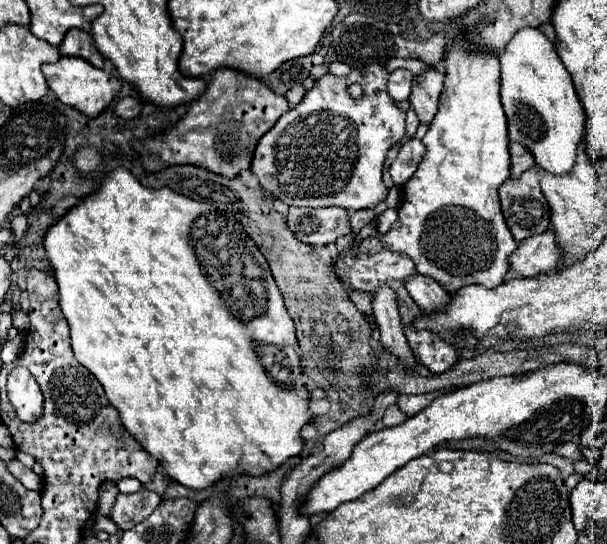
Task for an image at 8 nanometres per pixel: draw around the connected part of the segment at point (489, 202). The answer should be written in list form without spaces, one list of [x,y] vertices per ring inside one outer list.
[[[448,45],[446,81],[440,95],[440,107],[422,139],[426,145],[426,157],[418,165],[418,171],[402,185],[402,203],[398,207],[400,229],[390,229],[382,235],[384,245],[412,257],[418,273],[438,281],[450,295],[466,285],[484,285],[486,289],[498,287],[508,271],[508,255],[518,247],[510,229],[504,225],[500,199],[496,197],[496,189],[510,177],[506,115],[502,111],[498,83],[498,57],[464,53],[464,49],[456,49],[456,45]]]

